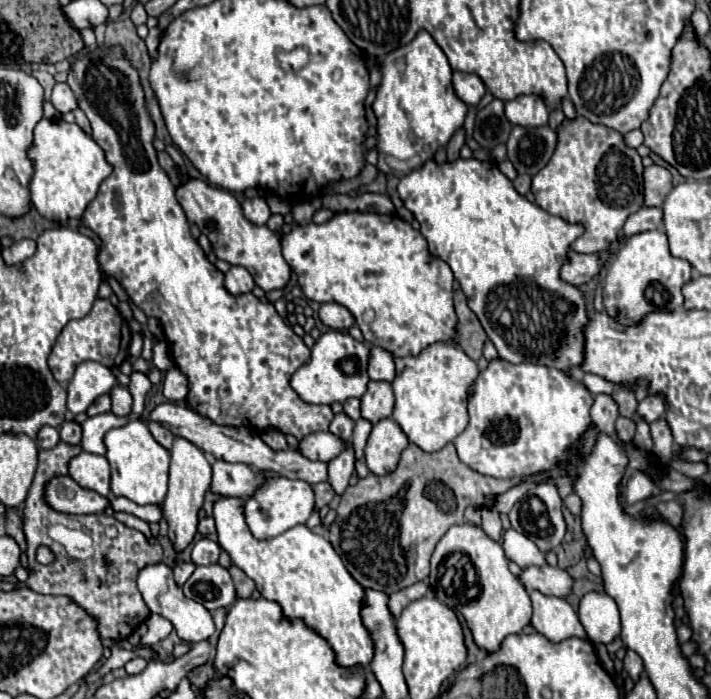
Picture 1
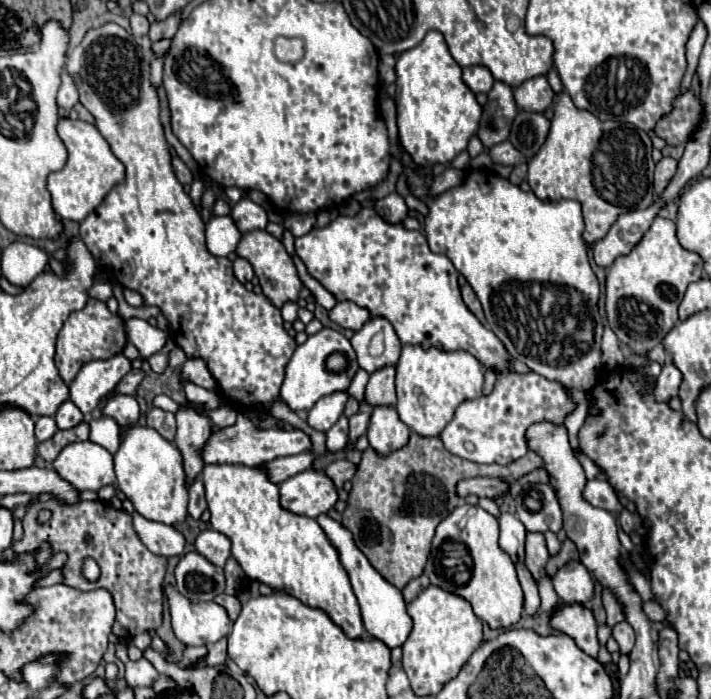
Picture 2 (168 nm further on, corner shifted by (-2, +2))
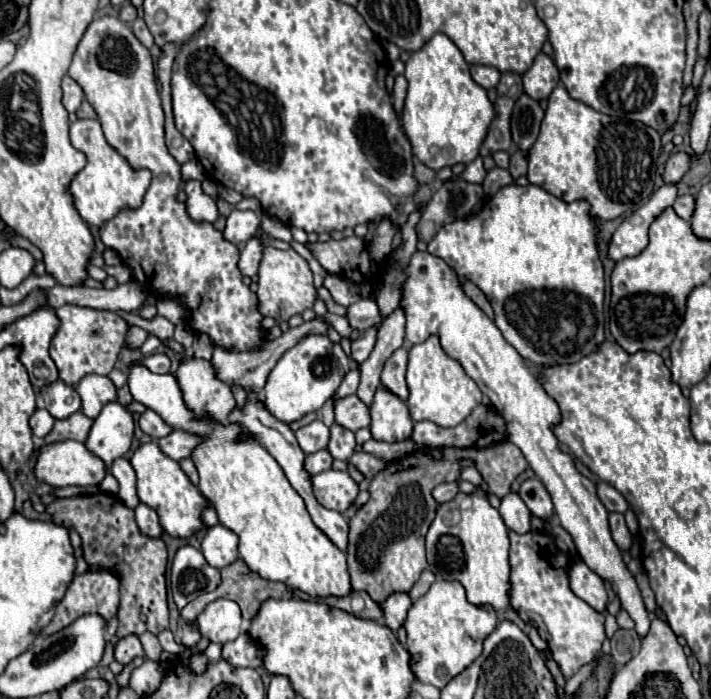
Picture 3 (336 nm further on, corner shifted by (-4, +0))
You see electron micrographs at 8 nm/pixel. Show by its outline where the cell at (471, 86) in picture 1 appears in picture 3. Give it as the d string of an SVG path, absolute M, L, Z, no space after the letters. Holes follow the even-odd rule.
M471 66L471 76L481 88L489 90L489 88L495 88L499 84L501 72L497 68L491 68L491 66Z

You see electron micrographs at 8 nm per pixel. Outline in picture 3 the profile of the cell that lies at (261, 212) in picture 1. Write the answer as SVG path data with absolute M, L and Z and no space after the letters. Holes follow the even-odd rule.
M233 210L227 216L227 226L223 230L223 238L233 244L247 242L259 230L261 216L263 216L261 210Z

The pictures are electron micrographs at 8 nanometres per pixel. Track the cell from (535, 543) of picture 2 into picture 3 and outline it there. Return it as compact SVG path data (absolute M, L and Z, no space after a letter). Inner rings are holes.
M507 494L501 500L499 512L501 512L509 530L513 530L517 534L531 532L531 512L527 510L527 506L519 498L519 494Z

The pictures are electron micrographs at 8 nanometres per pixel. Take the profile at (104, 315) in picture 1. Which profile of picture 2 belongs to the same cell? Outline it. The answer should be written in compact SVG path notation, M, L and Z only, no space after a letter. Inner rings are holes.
M89 298L85 308L71 312L69 318L65 320L63 328L59 330L57 350L55 350L55 366L57 366L63 382L71 384L71 380L75 378L75 374L81 370L83 364L93 362L93 360L109 360L111 356L123 352L125 344L127 344L127 334L125 334L123 318L119 314L109 312L105 302Z

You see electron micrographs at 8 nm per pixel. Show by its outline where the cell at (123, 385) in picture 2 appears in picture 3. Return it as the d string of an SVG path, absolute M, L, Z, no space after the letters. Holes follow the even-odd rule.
M165 354L147 356L147 358L143 358L141 364L145 364L145 368L149 368L155 374L167 374L169 372L169 366L171 366L171 362L169 362L169 358Z

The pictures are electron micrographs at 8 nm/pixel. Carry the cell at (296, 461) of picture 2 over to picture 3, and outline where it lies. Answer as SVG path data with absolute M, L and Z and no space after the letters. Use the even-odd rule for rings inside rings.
M321 450L321 452L313 452L313 454L307 454L305 456L305 470L309 474L319 474L323 470L329 470L331 468L331 454L327 450Z

